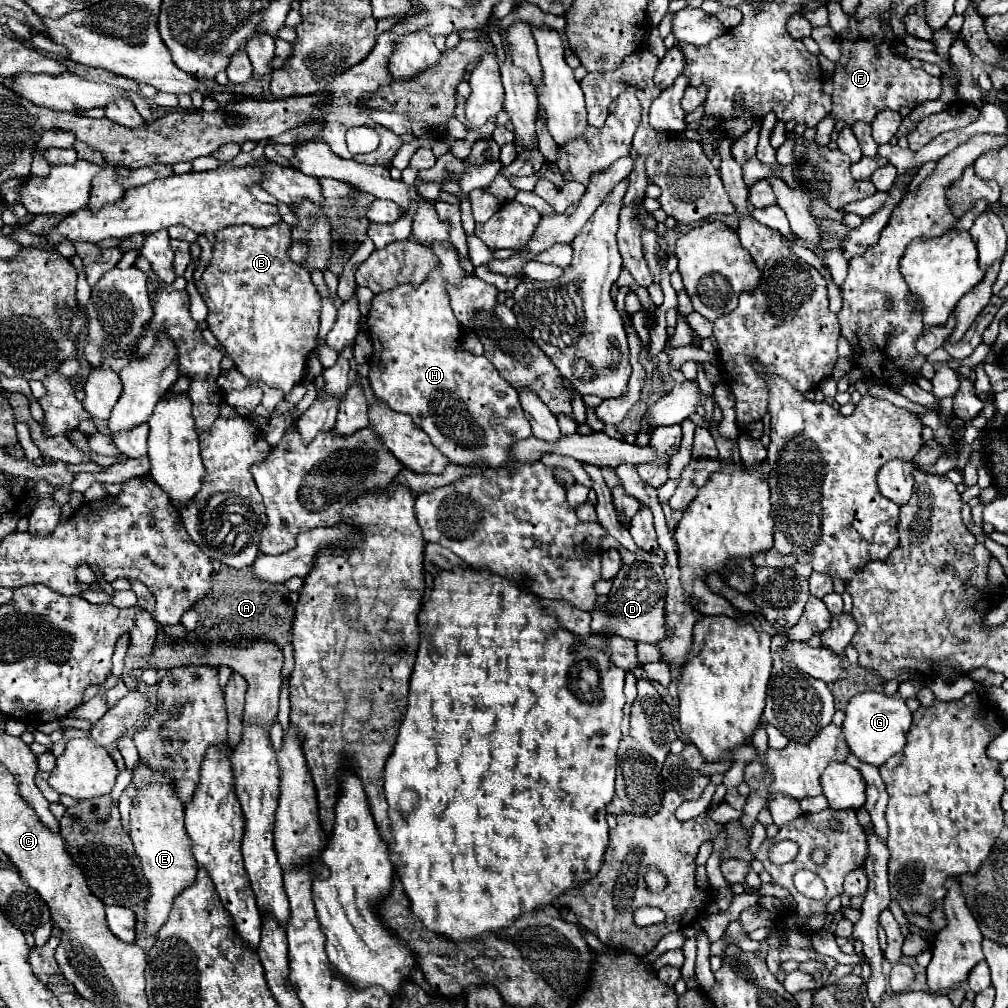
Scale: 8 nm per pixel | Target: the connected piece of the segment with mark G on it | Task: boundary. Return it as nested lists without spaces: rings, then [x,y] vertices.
[[[864,691],[850,699],[846,707],[846,719],[842,725],[842,733],[850,747],[850,753],[868,765],[880,767],[892,755],[900,753],[906,743],[906,731],[910,729],[912,713],[906,707],[902,697],[886,697],[878,691]]]

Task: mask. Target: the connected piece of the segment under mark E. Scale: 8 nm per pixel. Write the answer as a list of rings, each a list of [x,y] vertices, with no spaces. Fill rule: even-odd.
[[[138,761],[132,771],[132,783],[136,787],[136,799],[132,801],[132,821],[128,831],[150,883],[150,899],[146,901],[146,933],[156,935],[170,915],[174,897],[194,883],[198,865],[190,853],[190,839],[186,837],[184,827],[184,805],[176,797],[174,779],[168,773],[152,771],[144,761]]]

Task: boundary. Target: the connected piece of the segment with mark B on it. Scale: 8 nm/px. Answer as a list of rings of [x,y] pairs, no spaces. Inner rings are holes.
[[[284,221],[266,229],[258,229],[252,225],[224,227],[216,233],[210,265],[206,267],[202,279],[196,281],[196,287],[208,305],[208,329],[228,351],[236,369],[244,373],[250,383],[264,381],[266,385],[284,393],[288,393],[304,377],[308,357],[316,347],[322,301],[310,279],[310,273],[288,257],[288,249],[290,225]]]

